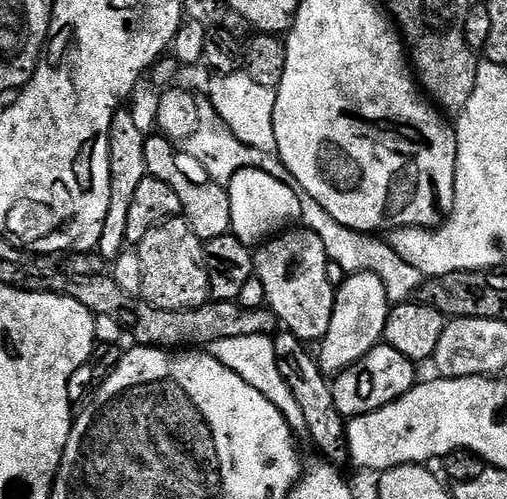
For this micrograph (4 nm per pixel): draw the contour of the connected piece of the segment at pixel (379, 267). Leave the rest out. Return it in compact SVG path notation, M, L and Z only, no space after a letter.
M299 191L299 204L302 226L321 237L321 245L325 245L328 260L337 262L341 265L341 269L345 269L348 273L368 271L381 277L385 285L385 293L392 304L408 302L412 298L411 291L418 292L422 288L425 276L403 260L391 248L390 242L383 240L382 243L374 234L351 231L345 225L341 225L333 217L329 217L329 213L325 213L325 209L321 209L321 205L313 201L313 197L309 197L309 193Z

